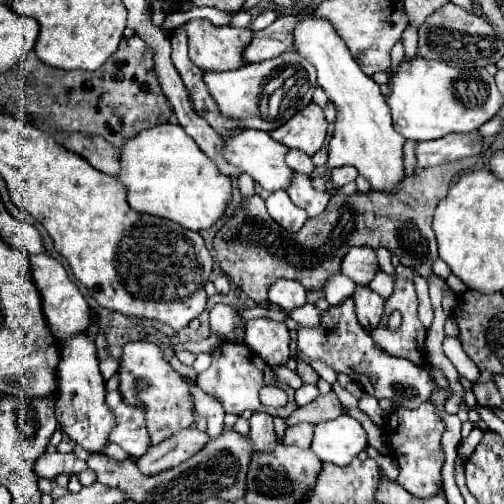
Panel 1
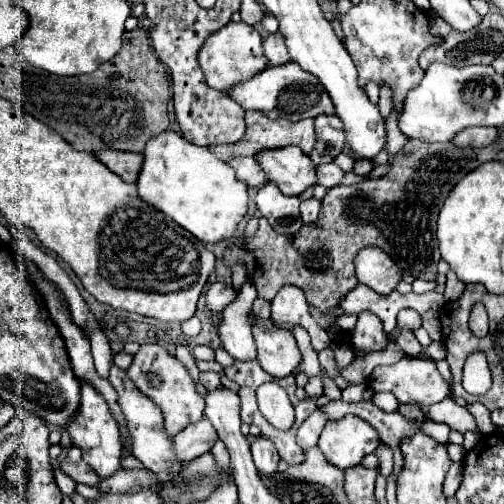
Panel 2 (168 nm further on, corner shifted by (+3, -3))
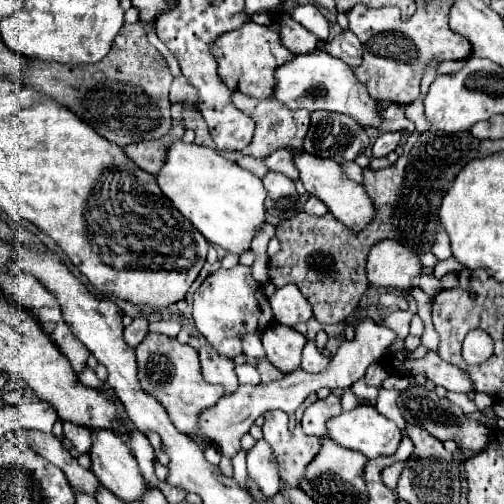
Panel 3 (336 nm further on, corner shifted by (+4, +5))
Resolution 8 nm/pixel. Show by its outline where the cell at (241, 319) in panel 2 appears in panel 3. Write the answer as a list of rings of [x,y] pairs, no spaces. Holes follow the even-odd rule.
[[[246,334],[242,338],[242,348],[244,348],[244,356],[248,356],[248,360],[258,360],[258,356],[264,356],[258,334]]]

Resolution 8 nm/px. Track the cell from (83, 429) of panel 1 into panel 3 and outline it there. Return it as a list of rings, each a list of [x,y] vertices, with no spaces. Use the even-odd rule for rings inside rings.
[[[92,430],[92,448],[90,448],[90,460],[92,460],[92,472],[100,480],[104,488],[114,492],[124,502],[134,502],[138,496],[142,496],[144,478],[138,470],[138,462],[132,454],[132,450],[124,444],[124,440],[114,430]]]

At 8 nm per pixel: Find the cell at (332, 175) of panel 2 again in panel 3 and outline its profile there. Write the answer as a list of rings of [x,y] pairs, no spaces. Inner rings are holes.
[[[342,162],[342,172],[350,178],[350,180],[356,180],[356,182],[362,182],[362,168],[356,166],[354,162]]]

